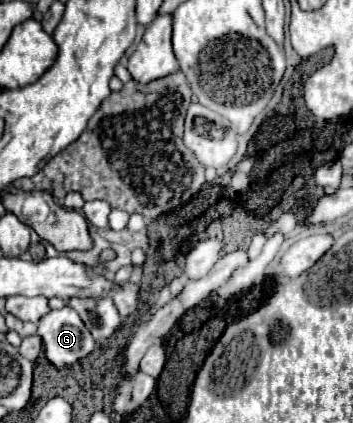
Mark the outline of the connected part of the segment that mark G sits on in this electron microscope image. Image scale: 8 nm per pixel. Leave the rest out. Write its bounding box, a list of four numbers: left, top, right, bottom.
[39,307,97,367]

